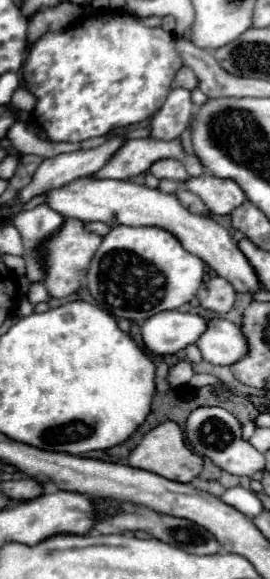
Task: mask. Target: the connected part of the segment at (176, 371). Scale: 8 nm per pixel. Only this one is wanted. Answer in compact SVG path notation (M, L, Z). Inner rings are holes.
M179 361L177 365L173 365L167 373L167 379L169 379L169 385L171 389L177 389L185 383L189 383L189 379L193 377L193 367L189 361Z

